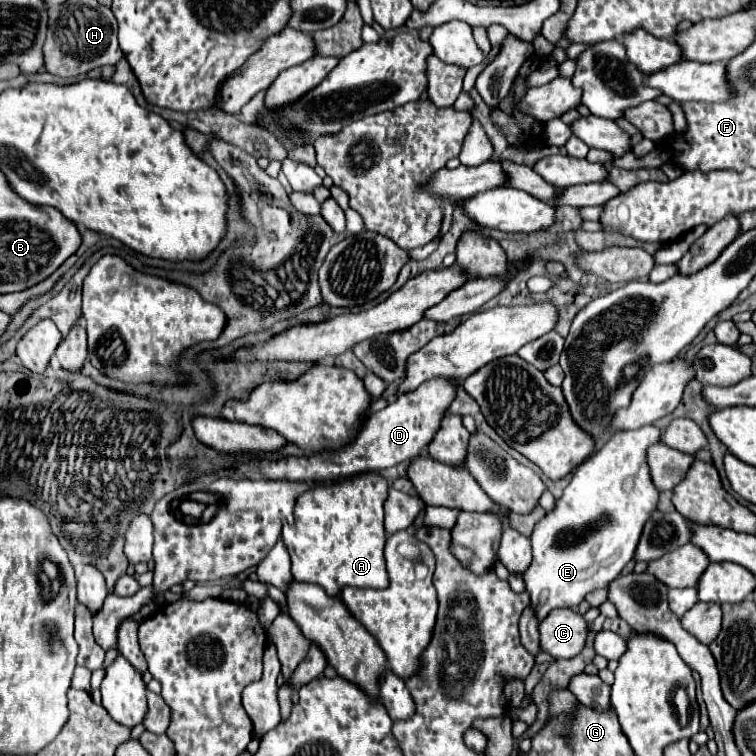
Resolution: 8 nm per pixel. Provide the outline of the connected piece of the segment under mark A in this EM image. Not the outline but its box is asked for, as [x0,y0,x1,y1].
[281,473,389,597]

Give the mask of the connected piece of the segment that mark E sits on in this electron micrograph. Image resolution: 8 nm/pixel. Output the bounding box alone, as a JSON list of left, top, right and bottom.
[523,425,661,623]

